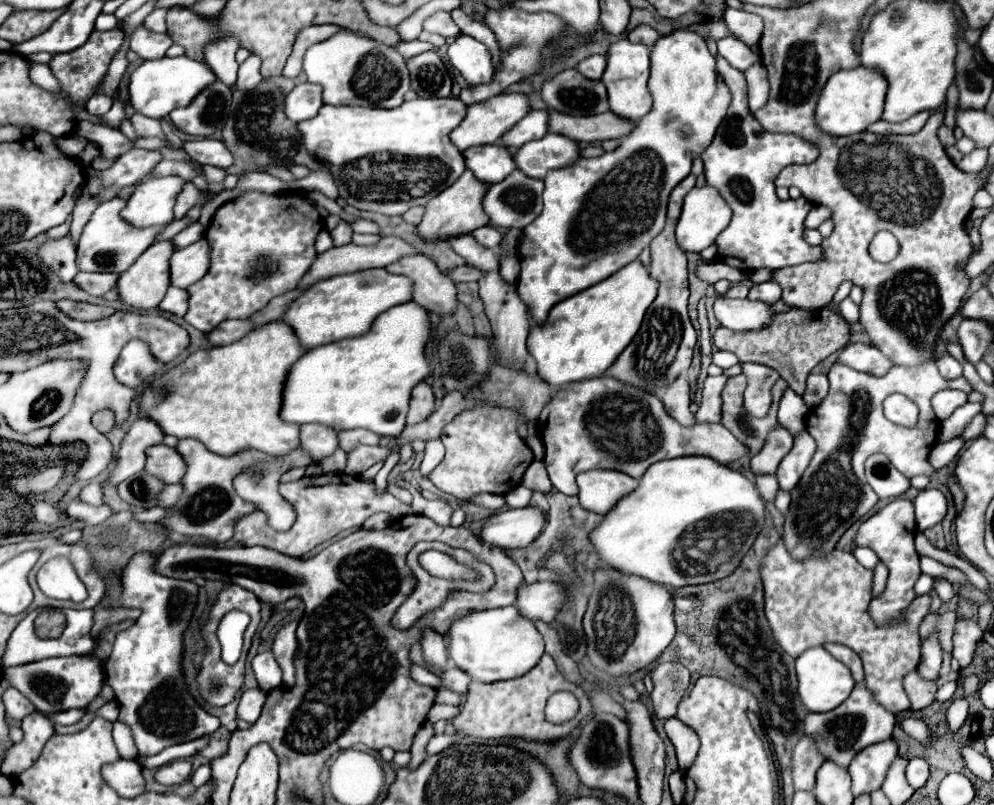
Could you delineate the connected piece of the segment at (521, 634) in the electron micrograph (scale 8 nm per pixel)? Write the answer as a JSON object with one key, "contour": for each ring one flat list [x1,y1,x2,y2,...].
{"contour":[[515,606,469,612,469,616,453,622,453,628,449,628,449,636,445,636,445,642,449,660,457,668,467,672,471,680,485,684,523,676,543,656,543,636,531,620,519,616]]}

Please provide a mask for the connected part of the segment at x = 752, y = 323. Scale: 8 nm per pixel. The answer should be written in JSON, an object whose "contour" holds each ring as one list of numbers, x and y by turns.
{"contour":[[717,296,713,302,715,318,721,326,731,330,757,330,769,324,773,310,767,304,751,302,751,300,733,300,727,296]]}

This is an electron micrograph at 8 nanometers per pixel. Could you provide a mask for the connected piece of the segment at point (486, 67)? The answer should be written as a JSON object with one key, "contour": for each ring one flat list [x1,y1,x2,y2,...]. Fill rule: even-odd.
{"contour":[[459,34,451,44,449,44,449,60,451,64,461,72,461,76,471,84,487,84,493,78,493,64,491,64,491,54,481,44,479,40]]}

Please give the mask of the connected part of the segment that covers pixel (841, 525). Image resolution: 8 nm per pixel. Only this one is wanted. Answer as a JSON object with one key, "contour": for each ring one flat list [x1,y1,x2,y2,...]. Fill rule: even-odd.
{"contour":[[935,362,917,368,893,366,881,378,835,364,827,378,829,392,825,400,807,414,807,432,817,442,817,452,803,472,797,488,791,492,791,506,783,524,783,542,795,560,827,556,833,552,845,530,877,504,879,498,873,494,863,472,863,464,871,454,885,454,907,478,919,474,931,478,935,468,929,464,927,456,931,452,929,446,937,440,937,420,931,408,931,398,939,390,955,389,967,394,972,391,963,376,955,380,943,378,937,372],[895,392,905,394,919,406,919,424,915,428,897,426,887,422,883,416,883,400]]}

